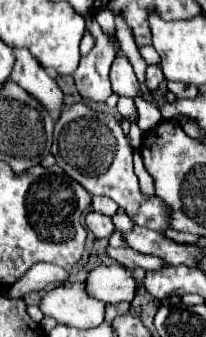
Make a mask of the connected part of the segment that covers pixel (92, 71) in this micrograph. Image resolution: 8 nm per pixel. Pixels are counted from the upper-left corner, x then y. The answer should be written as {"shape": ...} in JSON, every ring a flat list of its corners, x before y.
{"shape":[[94,18,86,20,86,28,96,38,96,46,90,50,90,54,80,58,80,66,74,74,74,82,84,100,106,102,112,96,108,70,116,58,118,42,110,42]]}

